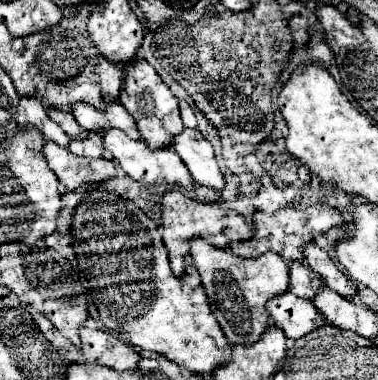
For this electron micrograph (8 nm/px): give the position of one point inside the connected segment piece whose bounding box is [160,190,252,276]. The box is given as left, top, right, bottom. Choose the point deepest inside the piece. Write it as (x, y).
(182, 218)

